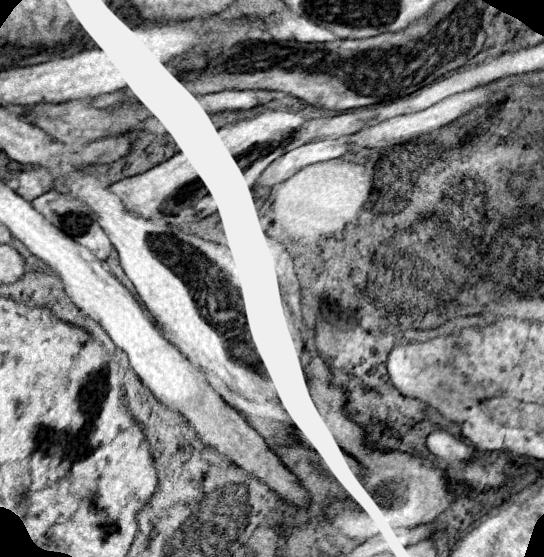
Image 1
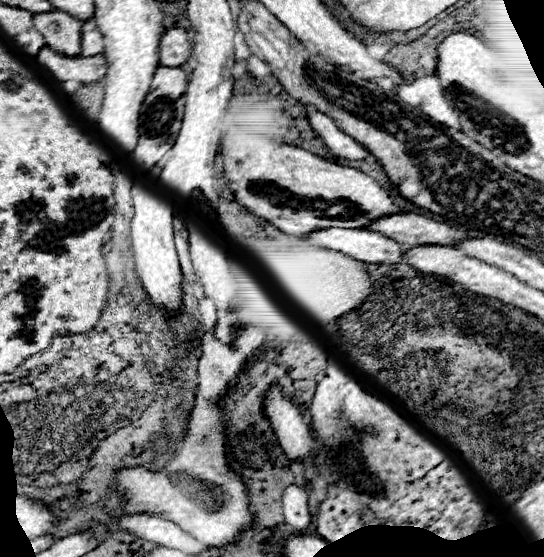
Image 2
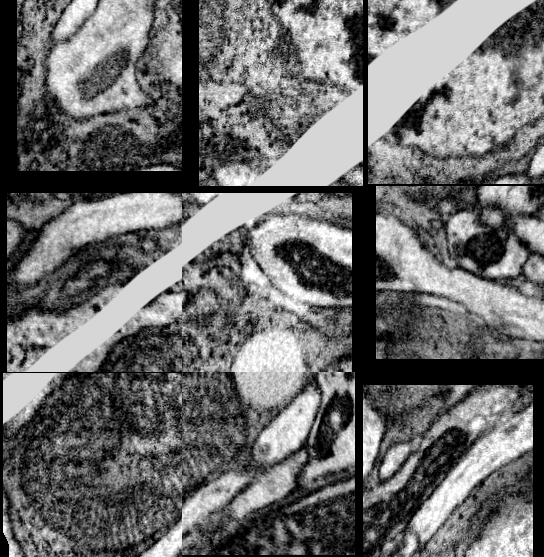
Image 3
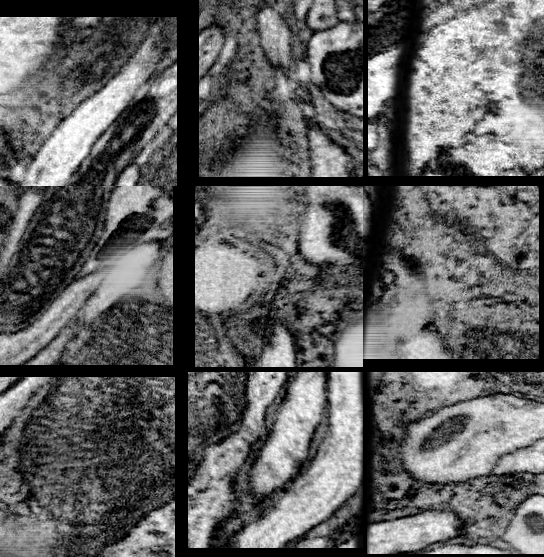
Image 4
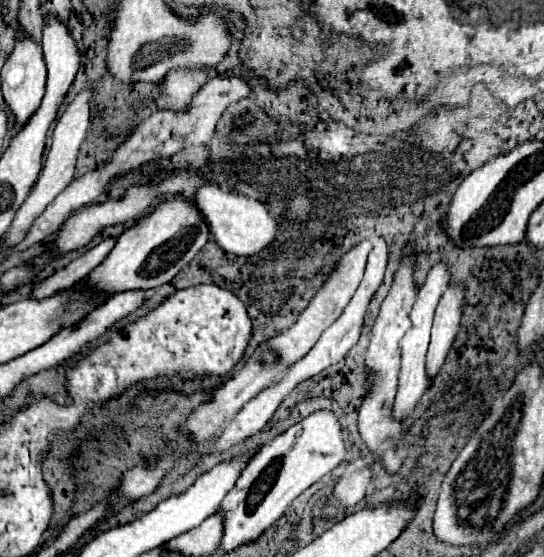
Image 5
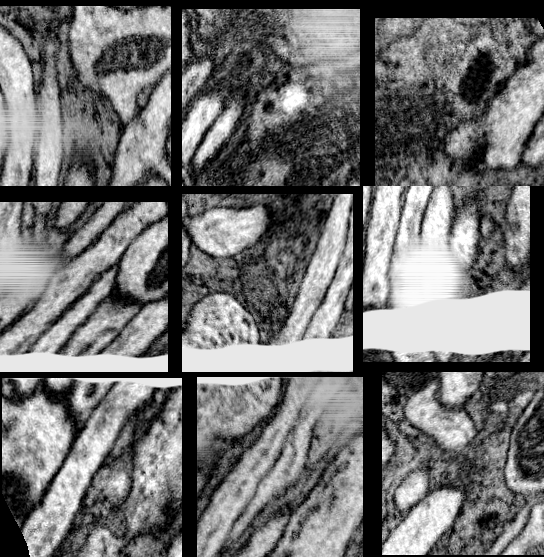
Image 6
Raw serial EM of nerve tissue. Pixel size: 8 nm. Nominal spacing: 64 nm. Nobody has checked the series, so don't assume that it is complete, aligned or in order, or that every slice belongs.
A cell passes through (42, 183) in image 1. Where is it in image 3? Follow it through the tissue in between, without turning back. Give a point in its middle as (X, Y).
(539, 270)

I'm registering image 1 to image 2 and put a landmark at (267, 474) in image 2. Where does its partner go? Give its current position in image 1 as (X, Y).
(402, 447)

